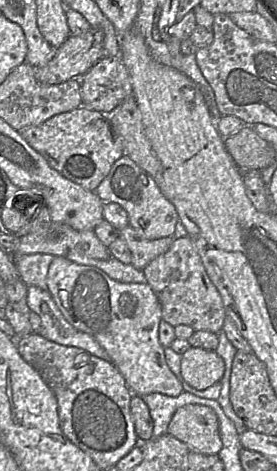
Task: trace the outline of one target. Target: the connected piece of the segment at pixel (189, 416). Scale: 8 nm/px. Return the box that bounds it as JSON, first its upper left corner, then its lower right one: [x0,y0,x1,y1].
[167,404,222,455]

